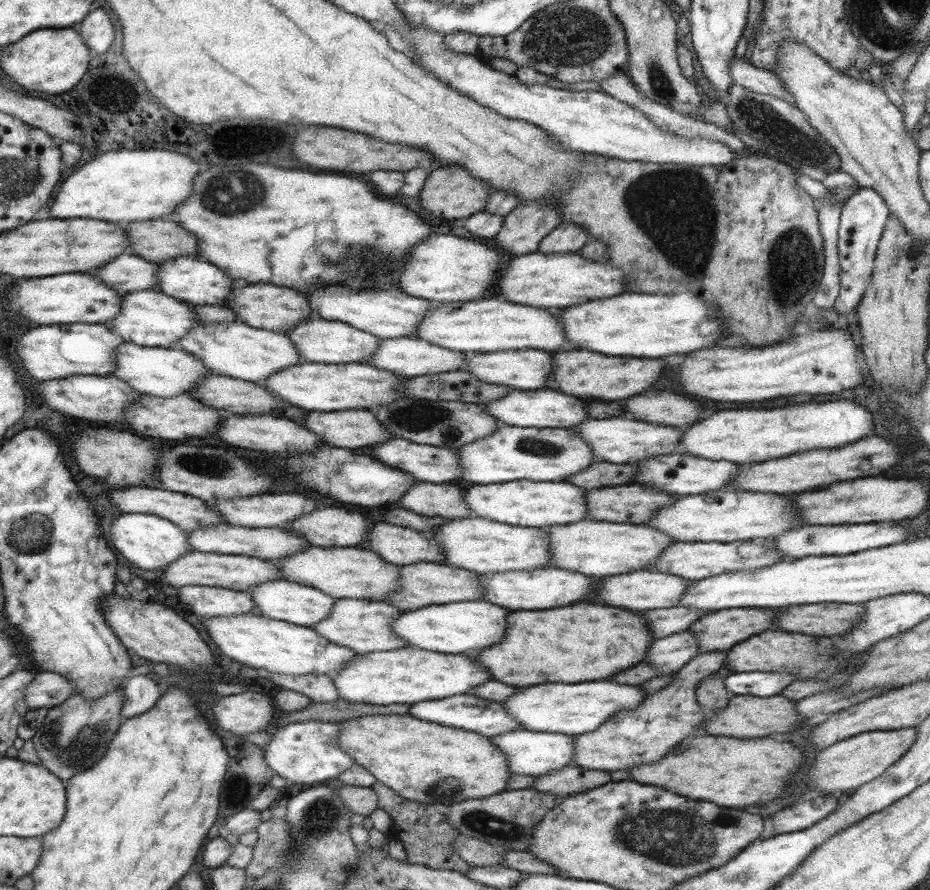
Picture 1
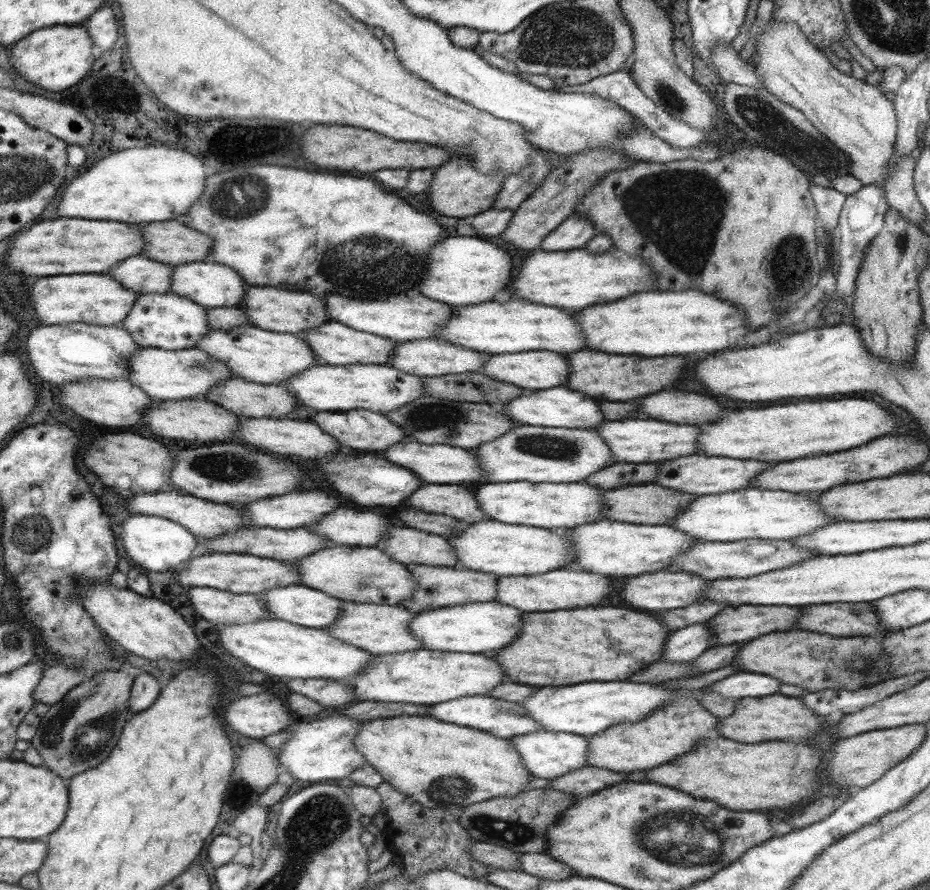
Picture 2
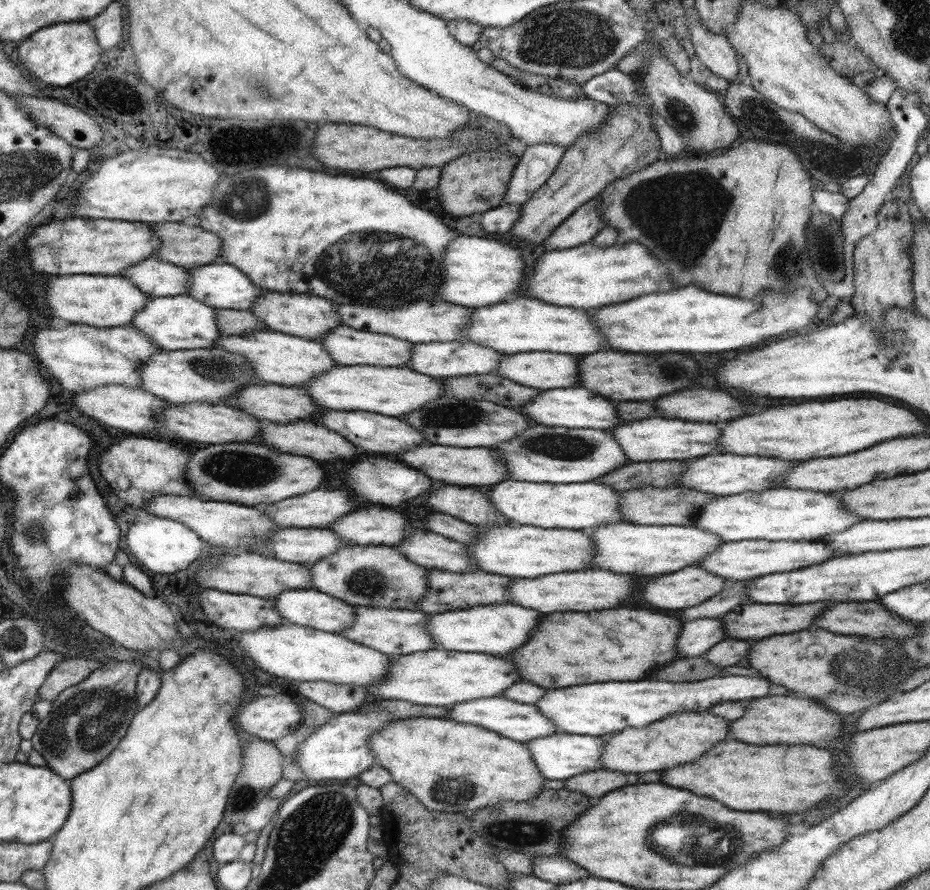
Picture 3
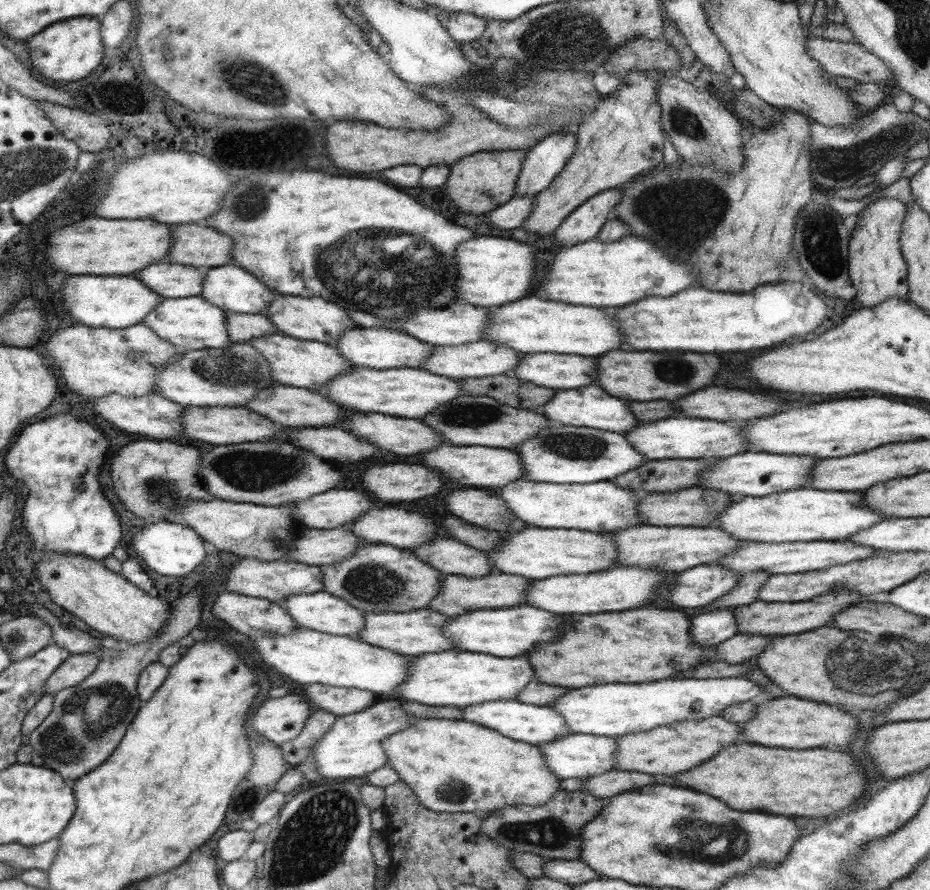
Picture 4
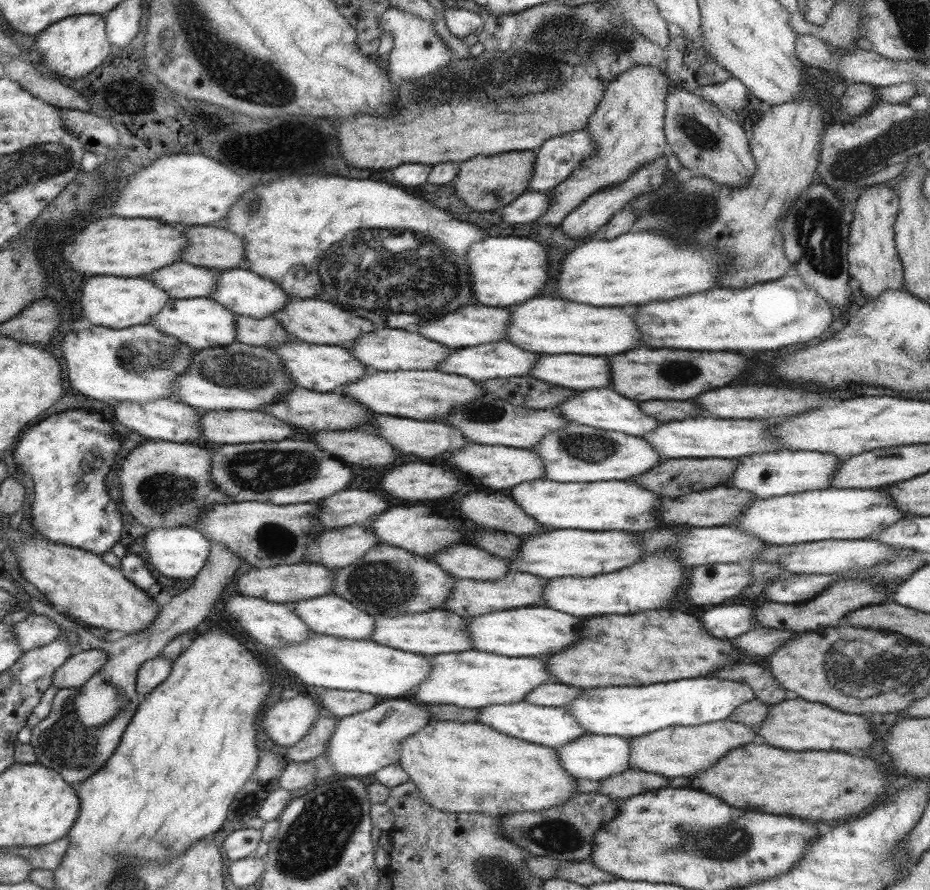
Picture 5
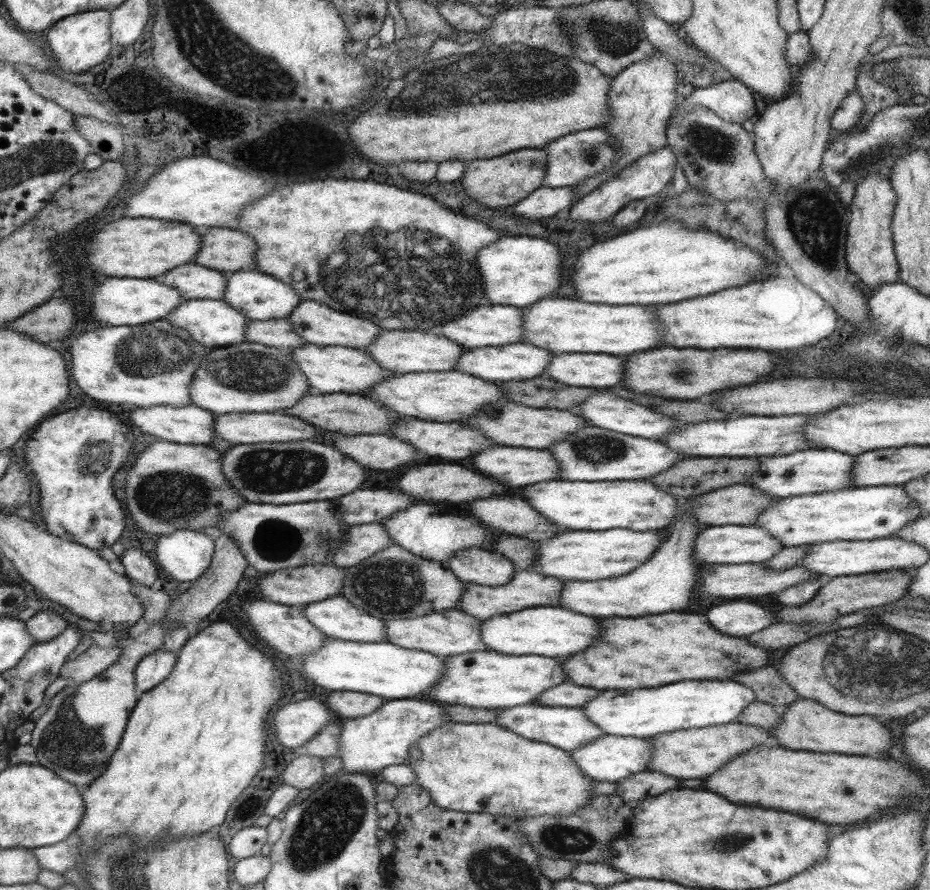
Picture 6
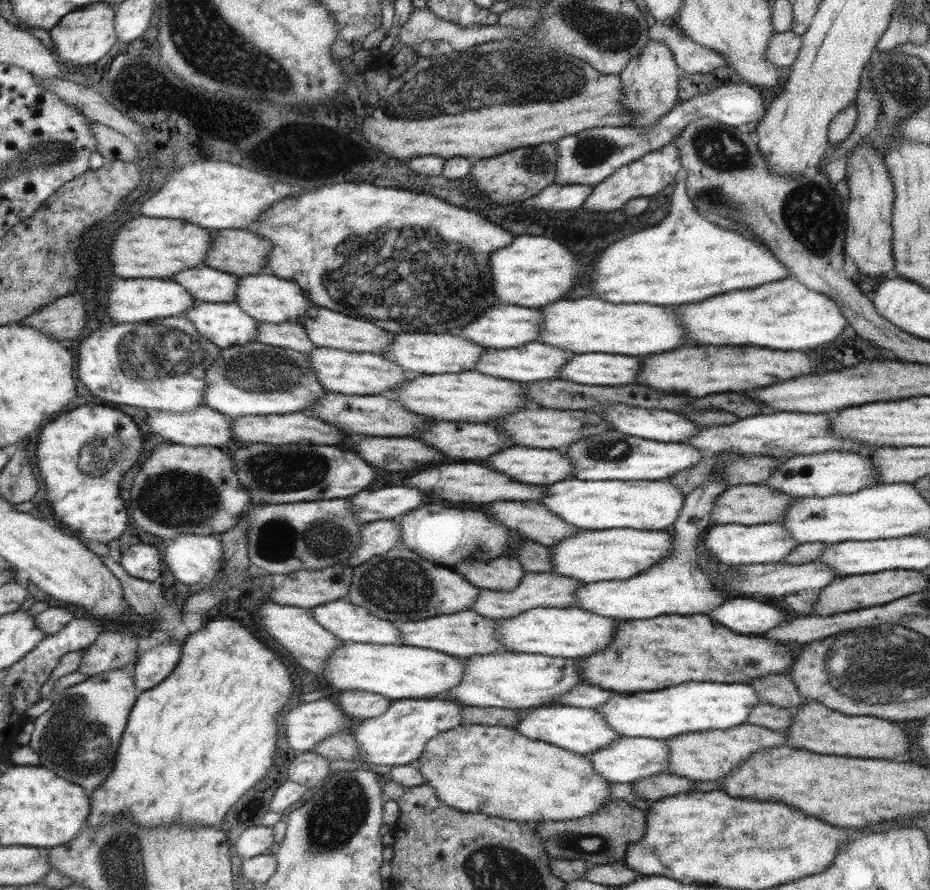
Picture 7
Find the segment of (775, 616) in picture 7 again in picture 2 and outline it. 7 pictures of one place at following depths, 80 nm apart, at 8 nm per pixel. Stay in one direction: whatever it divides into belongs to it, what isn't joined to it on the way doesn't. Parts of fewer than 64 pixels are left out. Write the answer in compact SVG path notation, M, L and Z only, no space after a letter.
M705 623L691 624L670 633L663 650L667 662L692 662L699 658L709 646L709 628Z

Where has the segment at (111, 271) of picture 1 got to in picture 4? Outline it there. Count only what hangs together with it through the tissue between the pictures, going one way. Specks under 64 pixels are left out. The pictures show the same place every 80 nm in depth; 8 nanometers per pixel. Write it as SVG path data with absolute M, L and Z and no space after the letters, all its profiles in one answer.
M167 259L149 265L135 277L158 296L169 299L200 295L204 285L201 269L173 264Z

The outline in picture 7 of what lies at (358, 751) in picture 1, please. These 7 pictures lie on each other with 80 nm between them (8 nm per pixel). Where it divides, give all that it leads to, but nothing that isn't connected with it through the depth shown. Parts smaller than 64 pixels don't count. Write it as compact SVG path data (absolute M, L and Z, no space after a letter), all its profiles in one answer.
M463 724L440 732L437 736L433 736L432 740L425 745L424 752L421 757L415 761L416 767L421 771L427 785L436 790L436 796L441 802L451 808L461 812L481 813L487 816L501 817L507 820L515 820L519 823L537 823L541 820L575 820L584 818L590 814L596 814L604 804L610 802L609 784L611 781L606 781L599 773L594 771L594 766L585 755L577 755L573 752L565 751L561 748L556 748L555 745L546 744L544 741L531 740L531 738L518 733L515 728L507 728L503 726L483 726Z

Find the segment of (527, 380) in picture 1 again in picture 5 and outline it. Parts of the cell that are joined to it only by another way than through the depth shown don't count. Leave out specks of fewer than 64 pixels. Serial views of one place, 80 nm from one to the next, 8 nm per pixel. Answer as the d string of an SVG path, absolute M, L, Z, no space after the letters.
M576 354L540 355L536 366L530 374L537 380L564 389L589 390L589 388L605 388L611 382L611 372L603 356L587 356Z

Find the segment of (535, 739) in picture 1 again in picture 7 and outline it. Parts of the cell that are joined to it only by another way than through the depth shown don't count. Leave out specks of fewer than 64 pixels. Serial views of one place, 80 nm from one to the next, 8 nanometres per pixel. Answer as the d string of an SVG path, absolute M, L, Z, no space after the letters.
M618 737L609 747L601 749L586 756L594 766L594 771L599 773L606 781L619 784L632 784L636 780L648 778L653 774L667 772L668 757L667 746L663 740L653 740L639 737Z

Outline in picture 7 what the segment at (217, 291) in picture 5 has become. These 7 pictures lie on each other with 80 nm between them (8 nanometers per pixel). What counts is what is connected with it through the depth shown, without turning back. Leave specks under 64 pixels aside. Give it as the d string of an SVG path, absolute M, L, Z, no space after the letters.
M264 271L258 275L239 277L237 284L238 290L236 290L234 302L261 323L297 323L300 318L304 318L306 310L313 305L303 290L297 284L293 284L293 281L283 280Z

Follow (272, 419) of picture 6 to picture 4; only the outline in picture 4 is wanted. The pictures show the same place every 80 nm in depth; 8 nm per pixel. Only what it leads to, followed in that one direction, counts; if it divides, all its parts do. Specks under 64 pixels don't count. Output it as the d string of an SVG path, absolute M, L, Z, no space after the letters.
M185 407L184 412L181 413L181 422L184 438L191 438L193 442L201 440L214 447L268 441L269 438L275 438L281 432L281 427L267 417L249 412L243 407Z

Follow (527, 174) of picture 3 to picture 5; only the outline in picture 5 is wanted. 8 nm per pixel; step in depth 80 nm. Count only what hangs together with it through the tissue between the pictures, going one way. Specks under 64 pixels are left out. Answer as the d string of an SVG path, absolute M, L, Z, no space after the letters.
M573 131L545 141L536 150L533 175L526 191L551 191L569 179L571 173L595 149L587 131Z

